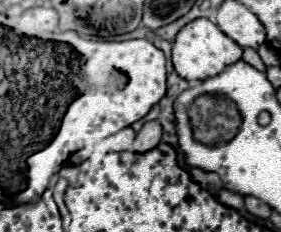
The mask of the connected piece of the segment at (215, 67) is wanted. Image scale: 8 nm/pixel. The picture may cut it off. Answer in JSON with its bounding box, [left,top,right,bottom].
[173,19,243,81]

